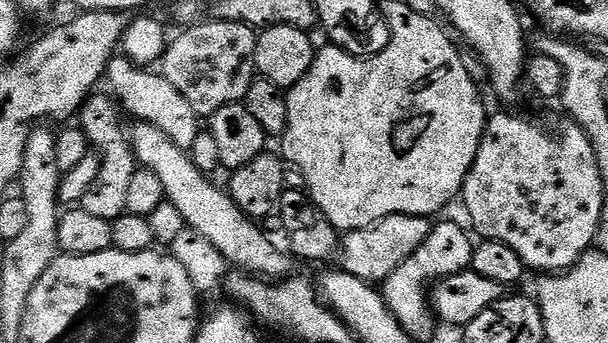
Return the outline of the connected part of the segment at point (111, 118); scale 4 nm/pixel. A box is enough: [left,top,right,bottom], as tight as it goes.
[78,96,138,222]

